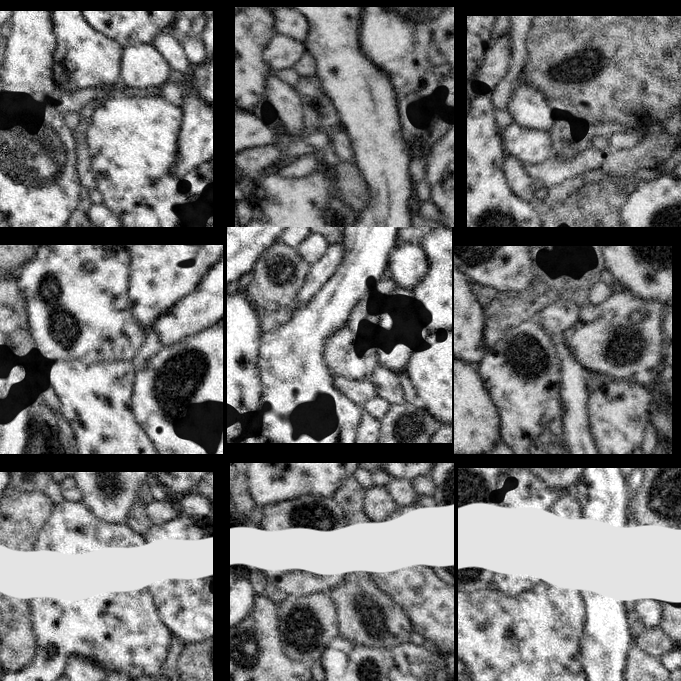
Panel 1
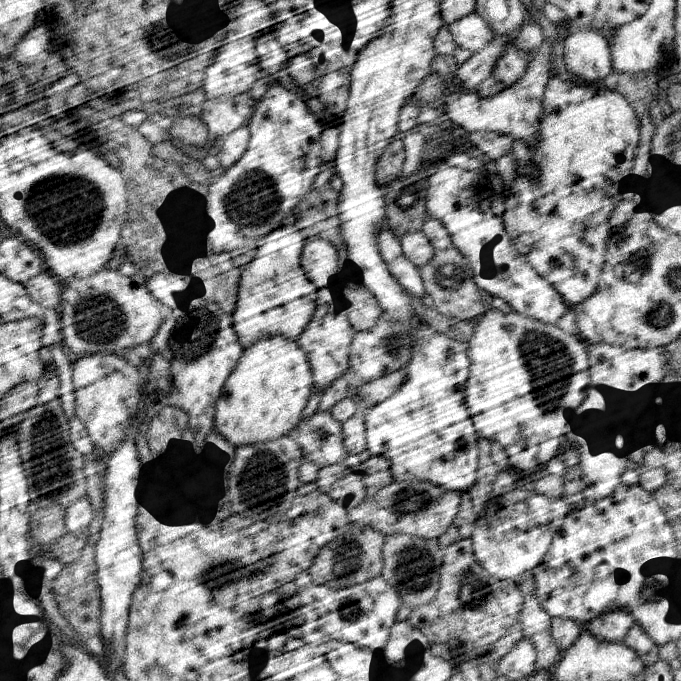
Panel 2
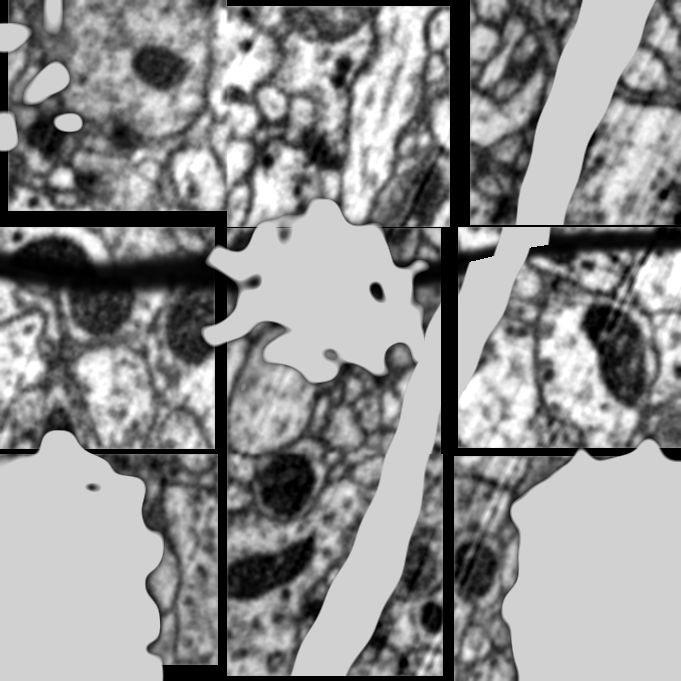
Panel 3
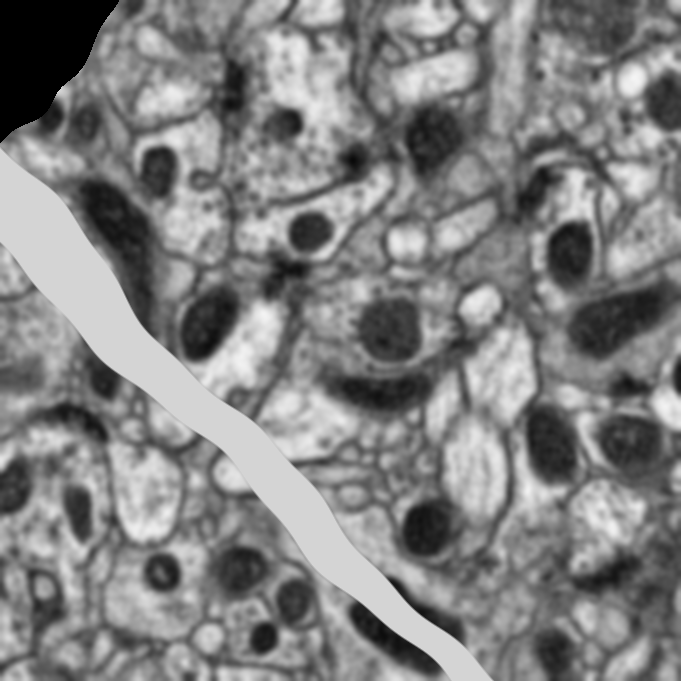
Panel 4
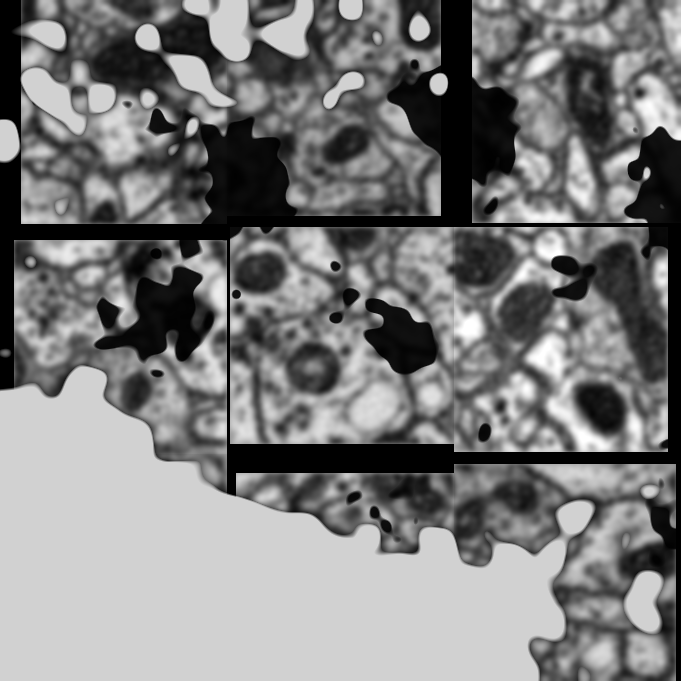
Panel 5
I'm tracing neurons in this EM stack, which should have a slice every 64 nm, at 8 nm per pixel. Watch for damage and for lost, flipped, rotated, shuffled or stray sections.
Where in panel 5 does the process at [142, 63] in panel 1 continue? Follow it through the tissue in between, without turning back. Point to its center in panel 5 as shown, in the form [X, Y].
[432, 389]

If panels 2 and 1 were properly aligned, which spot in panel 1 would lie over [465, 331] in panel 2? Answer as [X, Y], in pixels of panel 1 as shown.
[263, 325]

